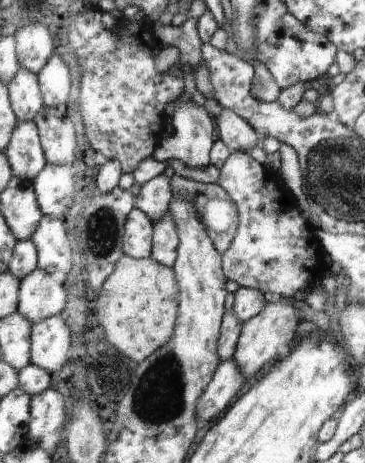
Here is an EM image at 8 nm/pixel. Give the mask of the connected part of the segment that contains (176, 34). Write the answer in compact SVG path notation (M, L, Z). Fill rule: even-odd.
M188 18L180 27L172 25L155 24L156 37L160 38L162 45L174 45L180 51L180 61L190 66L192 73L196 71L201 60L201 47L203 42L196 29L196 19Z

